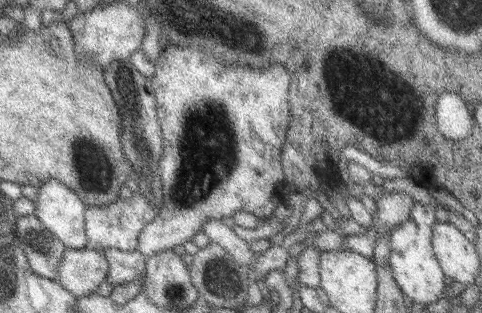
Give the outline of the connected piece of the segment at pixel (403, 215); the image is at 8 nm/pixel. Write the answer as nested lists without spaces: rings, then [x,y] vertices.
[[[404,192],[383,193],[375,201],[376,209],[372,214],[372,228],[381,236],[384,235],[384,230],[398,226],[408,219],[412,203],[414,200]]]

